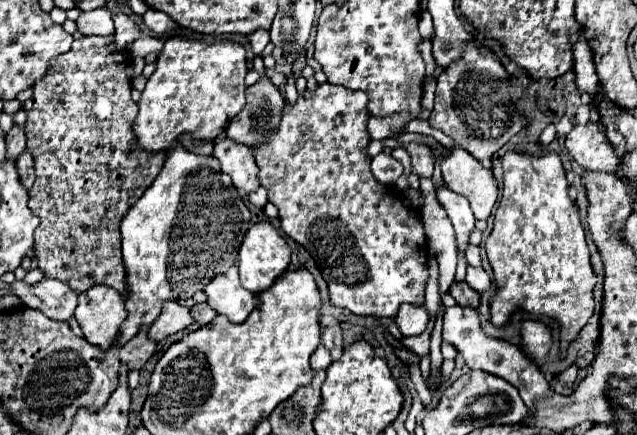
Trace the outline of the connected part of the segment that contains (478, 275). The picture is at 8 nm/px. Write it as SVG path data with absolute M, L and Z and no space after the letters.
M467 265L467 279L469 287L473 287L477 293L485 293L491 289L491 279L483 269L475 269L471 265Z

